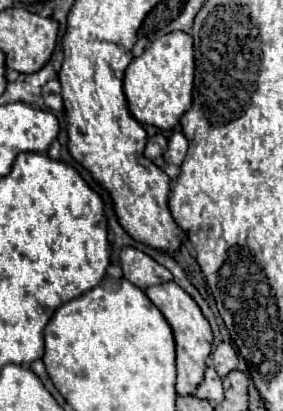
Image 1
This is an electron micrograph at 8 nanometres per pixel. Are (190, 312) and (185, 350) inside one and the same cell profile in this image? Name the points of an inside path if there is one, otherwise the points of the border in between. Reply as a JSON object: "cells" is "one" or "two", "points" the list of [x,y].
{"cells":"one","points":[[187,320],[196,332]]}

